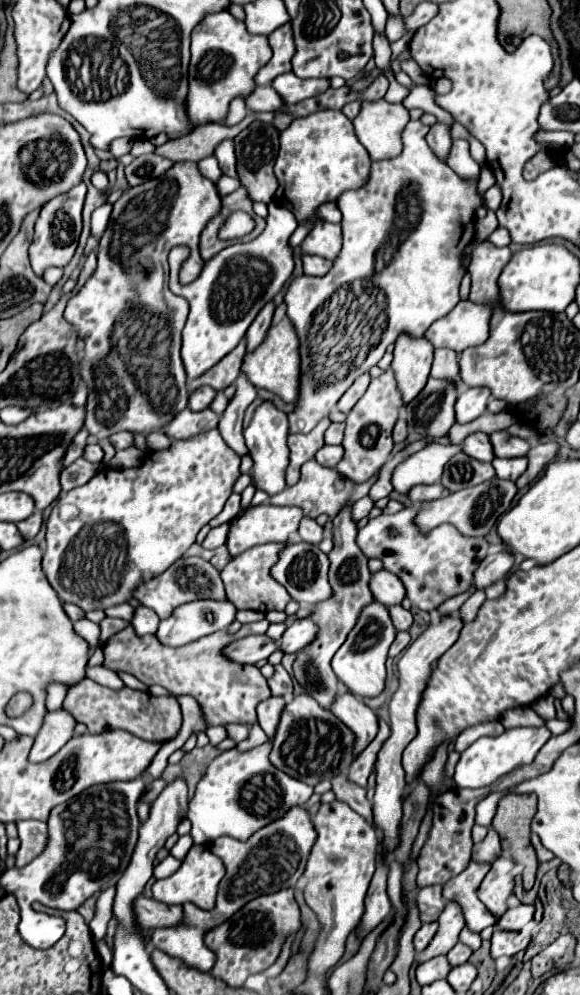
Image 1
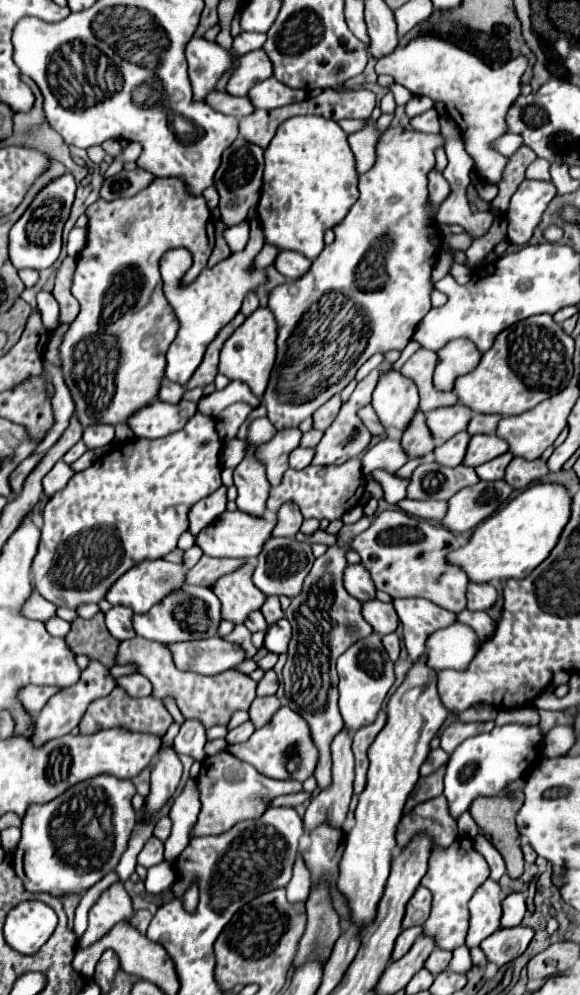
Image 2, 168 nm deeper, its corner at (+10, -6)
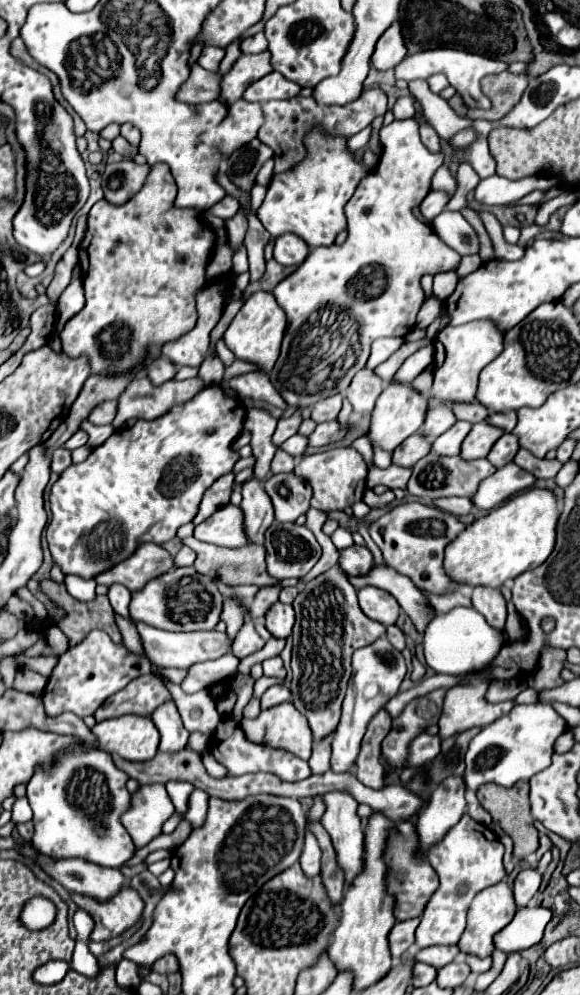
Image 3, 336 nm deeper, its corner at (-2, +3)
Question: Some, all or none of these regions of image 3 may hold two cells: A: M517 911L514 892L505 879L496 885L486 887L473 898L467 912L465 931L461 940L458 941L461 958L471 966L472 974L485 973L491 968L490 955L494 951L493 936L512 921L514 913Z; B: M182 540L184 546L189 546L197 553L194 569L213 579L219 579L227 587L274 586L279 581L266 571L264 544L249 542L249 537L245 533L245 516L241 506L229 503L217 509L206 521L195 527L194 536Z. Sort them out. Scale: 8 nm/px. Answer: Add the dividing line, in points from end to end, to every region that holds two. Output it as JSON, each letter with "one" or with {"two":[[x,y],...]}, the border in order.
{"A":{"two":[[461,953],[472,952],[482,957],[489,956]]},"B":{"two":[[193,536],[205,542],[227,547],[243,546],[250,543]]}}

